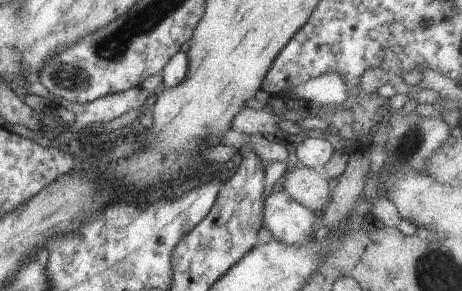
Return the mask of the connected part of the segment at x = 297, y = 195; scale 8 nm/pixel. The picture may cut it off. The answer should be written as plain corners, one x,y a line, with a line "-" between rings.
295,164
284,176
284,190
315,214
320,214
331,199
333,182
317,169

